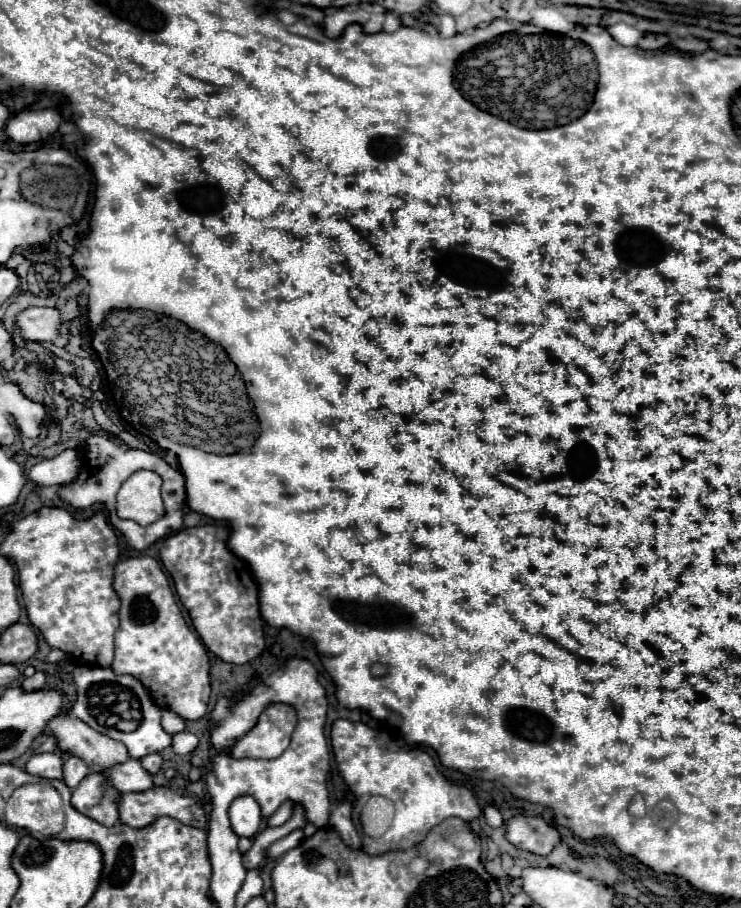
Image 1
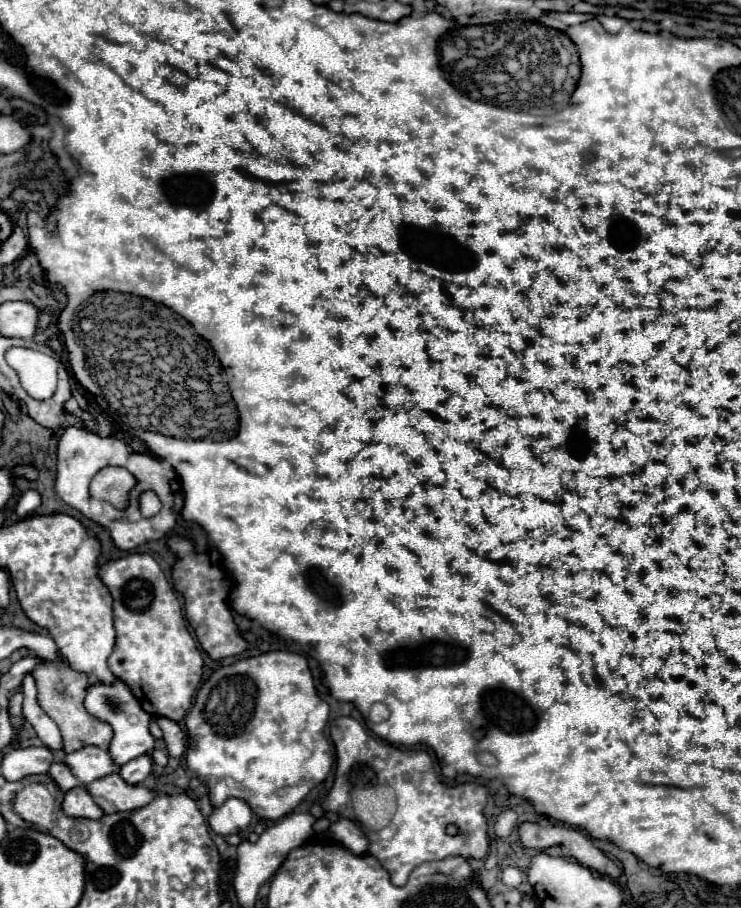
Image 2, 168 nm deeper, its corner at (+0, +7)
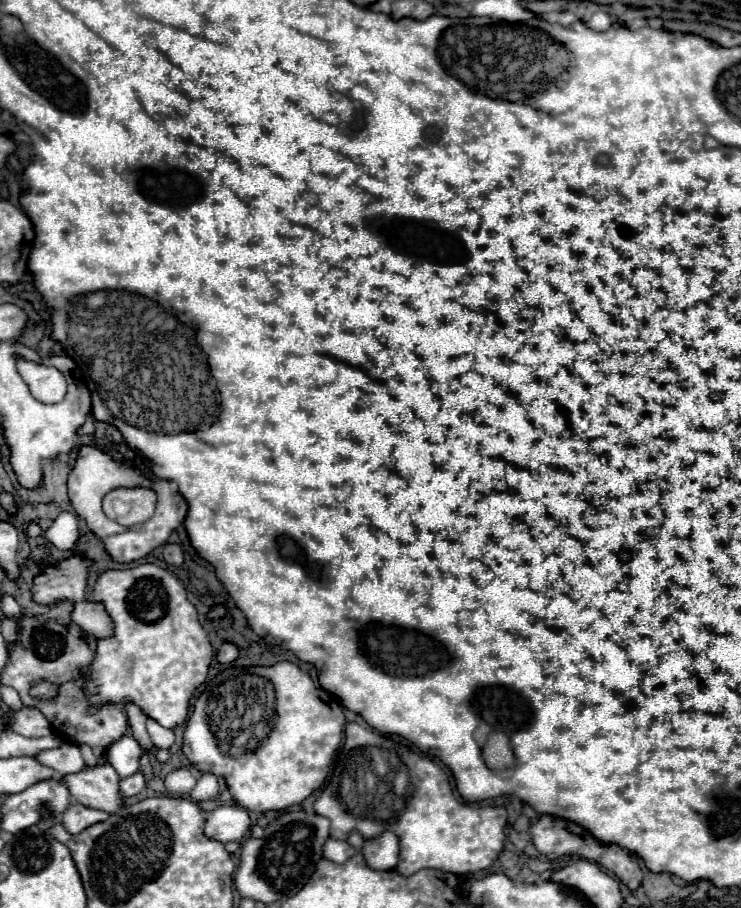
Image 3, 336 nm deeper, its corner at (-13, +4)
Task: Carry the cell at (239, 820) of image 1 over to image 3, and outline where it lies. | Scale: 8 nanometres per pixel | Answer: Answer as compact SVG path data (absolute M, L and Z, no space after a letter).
M218 806L204 824L204 836L218 842L238 842L250 830L248 810L240 806Z

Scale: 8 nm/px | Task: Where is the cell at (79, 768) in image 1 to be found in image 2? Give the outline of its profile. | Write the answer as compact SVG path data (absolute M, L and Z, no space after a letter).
M55 761L55 763L51 765L49 775L55 779L55 783L59 785L61 791L69 791L69 789L73 789L75 785L81 785L81 783L77 781L77 777L71 773L71 769L69 769L65 763L61 763L61 761Z

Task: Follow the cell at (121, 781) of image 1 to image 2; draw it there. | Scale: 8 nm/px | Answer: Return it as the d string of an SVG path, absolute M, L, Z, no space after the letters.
M87 747L87 749L79 749L79 753L71 753L65 755L63 761L67 761L67 765L71 765L71 771L75 773L75 777L83 783L89 785L95 779L103 779L111 773L119 773L119 765L111 759L111 755L99 747Z

